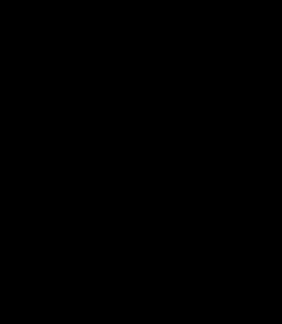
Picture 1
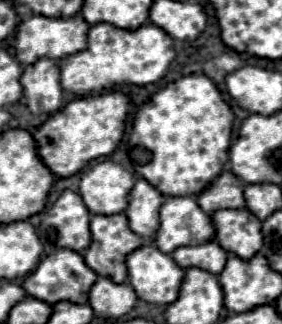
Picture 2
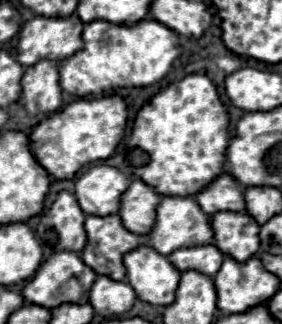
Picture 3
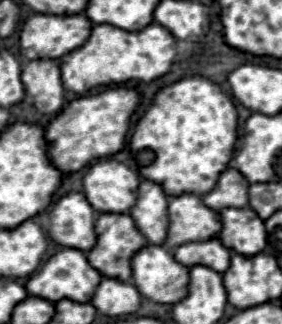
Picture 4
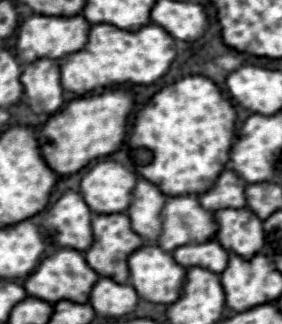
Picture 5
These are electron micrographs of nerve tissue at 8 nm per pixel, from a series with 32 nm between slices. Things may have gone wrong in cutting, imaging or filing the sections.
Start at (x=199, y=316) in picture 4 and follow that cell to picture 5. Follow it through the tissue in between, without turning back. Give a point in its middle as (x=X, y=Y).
(x=200, y=309)

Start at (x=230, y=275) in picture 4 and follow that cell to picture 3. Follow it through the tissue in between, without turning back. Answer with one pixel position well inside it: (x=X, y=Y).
(x=241, y=286)

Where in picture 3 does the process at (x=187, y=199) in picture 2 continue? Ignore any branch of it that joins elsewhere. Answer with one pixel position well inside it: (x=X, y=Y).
(x=181, y=224)

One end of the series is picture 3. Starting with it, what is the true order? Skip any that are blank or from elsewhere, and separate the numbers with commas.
3, 2, 5, 4

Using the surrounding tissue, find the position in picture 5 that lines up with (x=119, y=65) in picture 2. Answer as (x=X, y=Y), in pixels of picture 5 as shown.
(x=119, y=65)

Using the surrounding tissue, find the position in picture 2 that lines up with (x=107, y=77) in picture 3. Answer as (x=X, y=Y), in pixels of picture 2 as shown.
(x=108, y=77)

